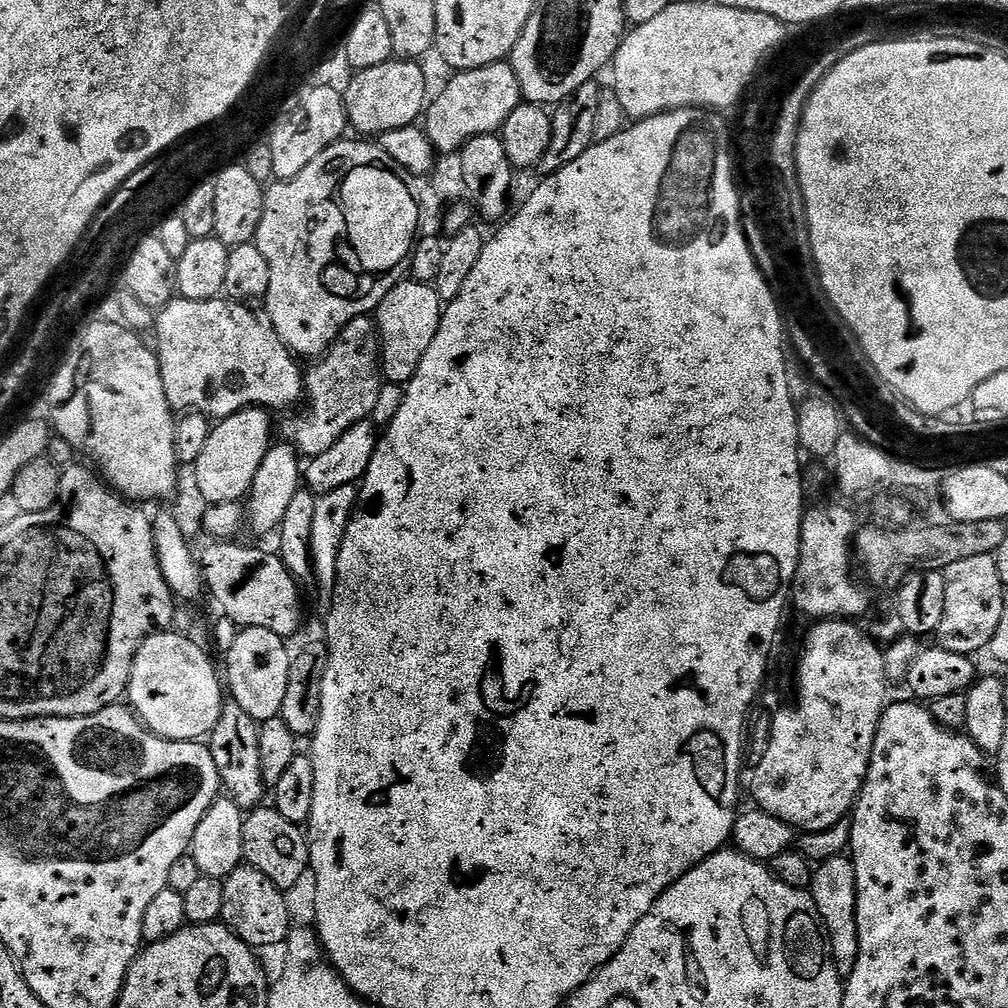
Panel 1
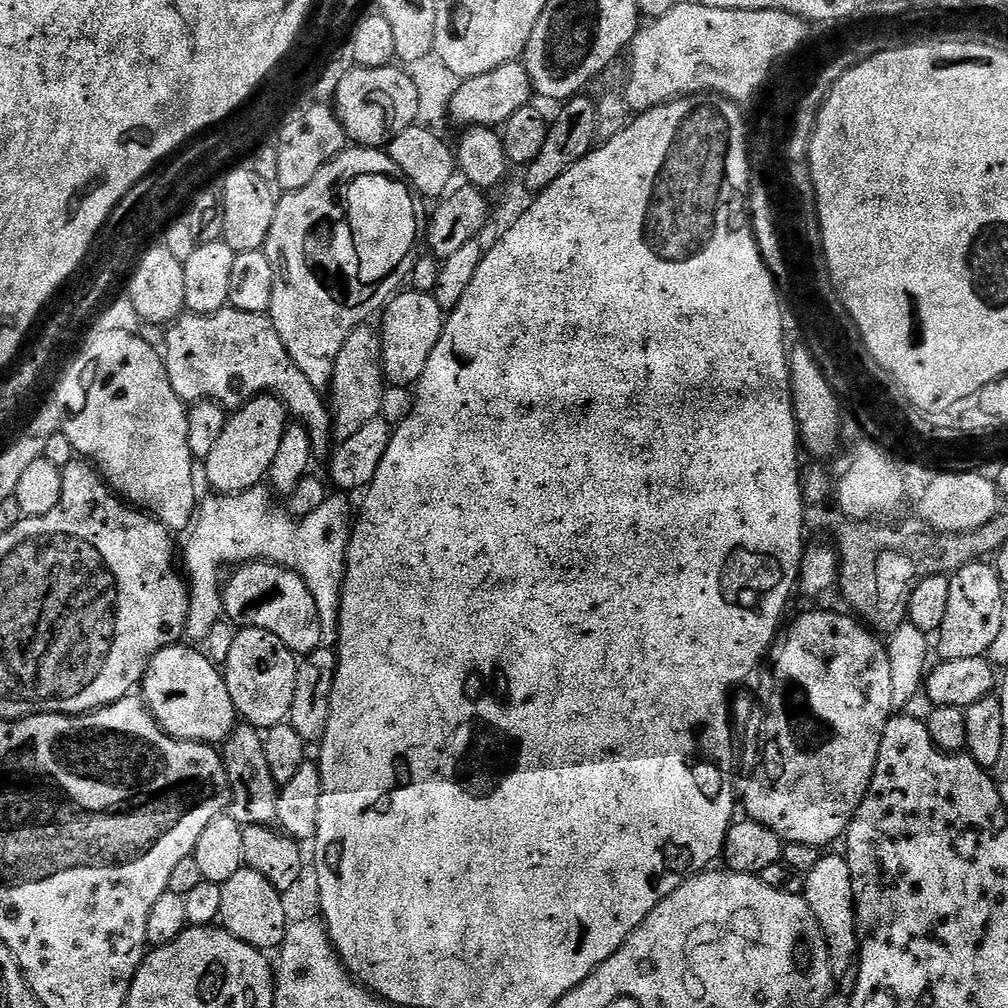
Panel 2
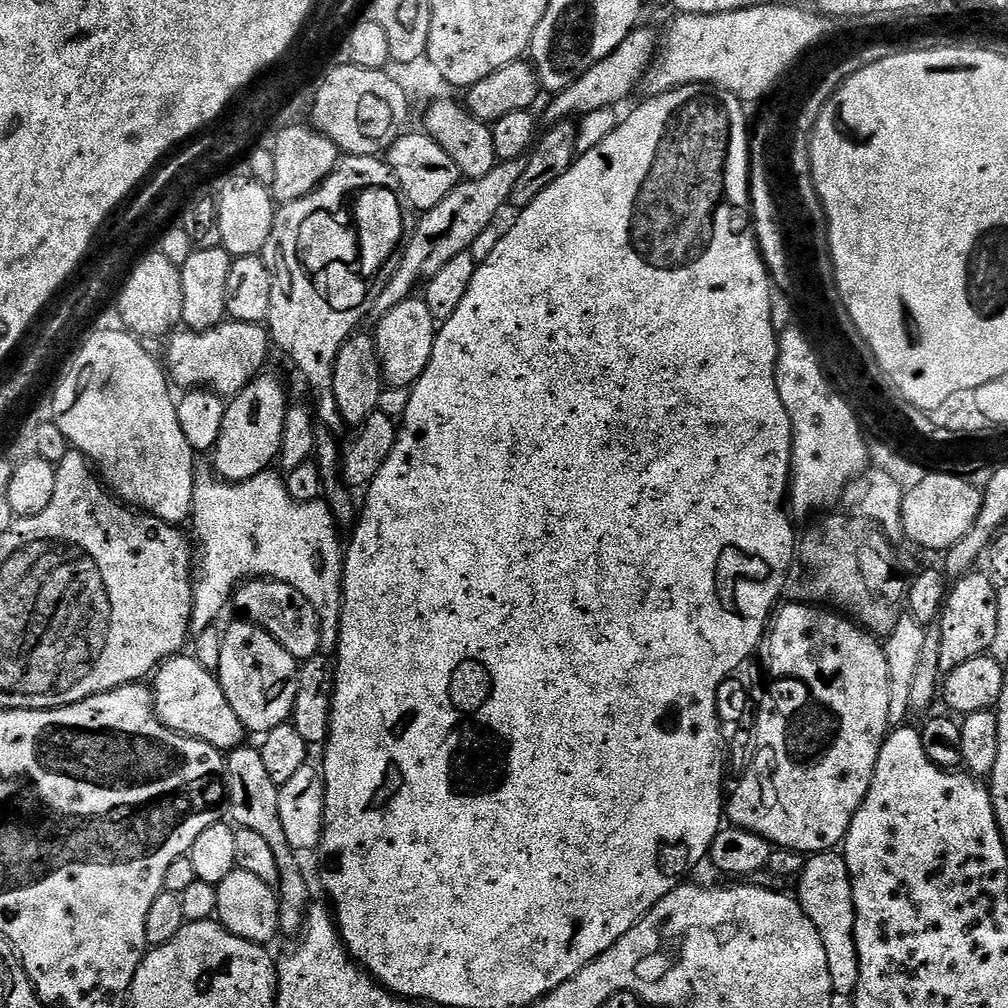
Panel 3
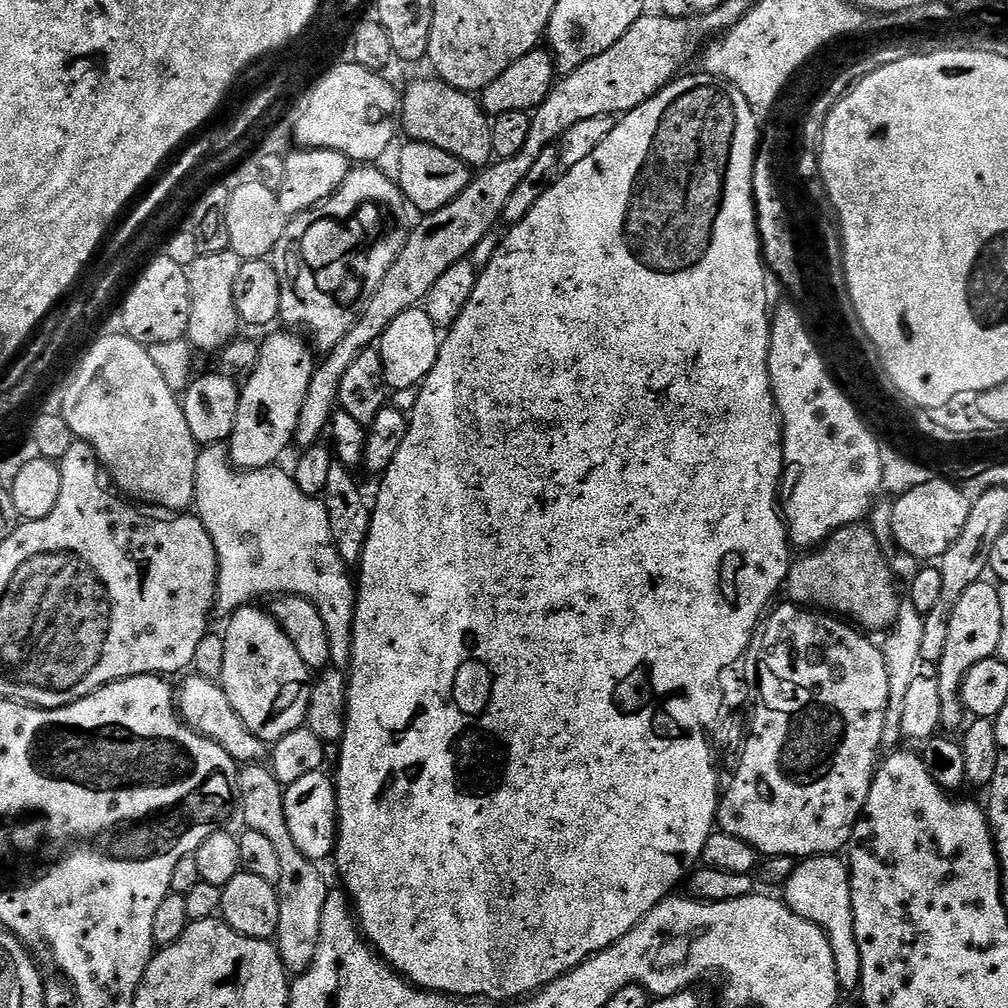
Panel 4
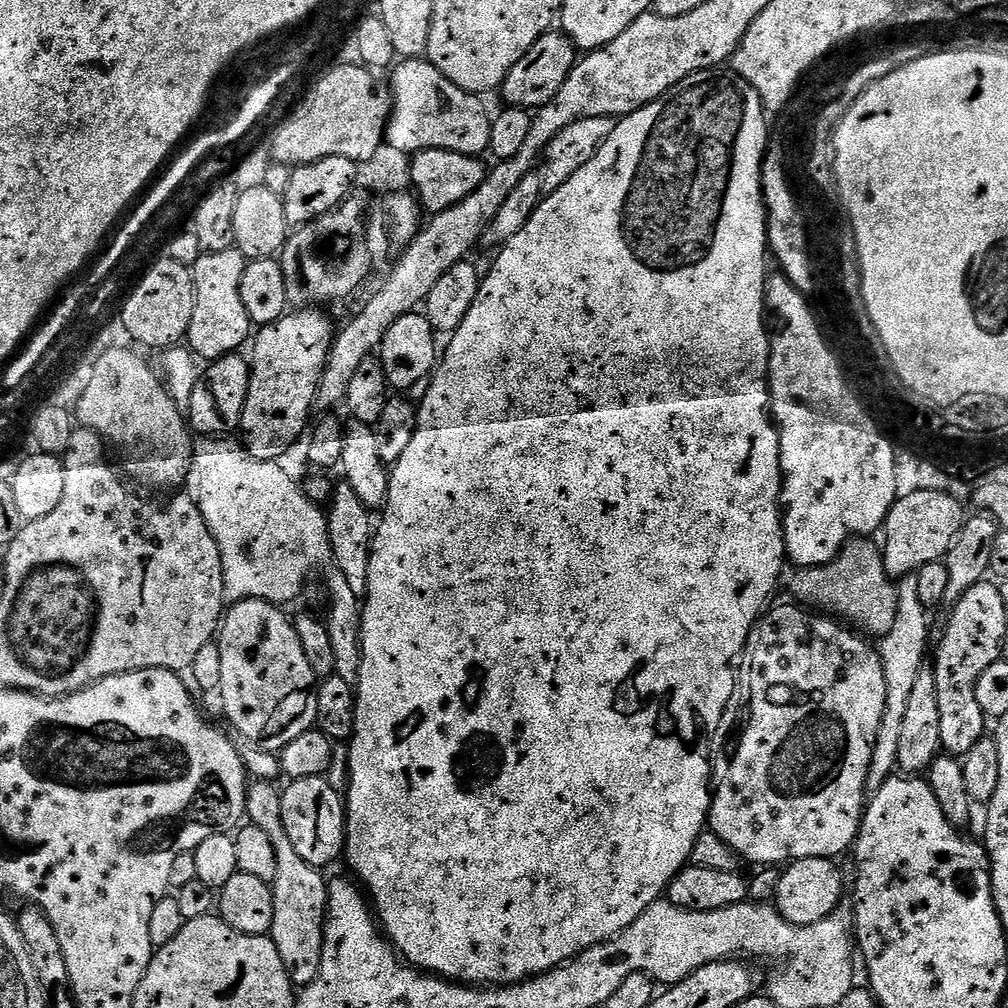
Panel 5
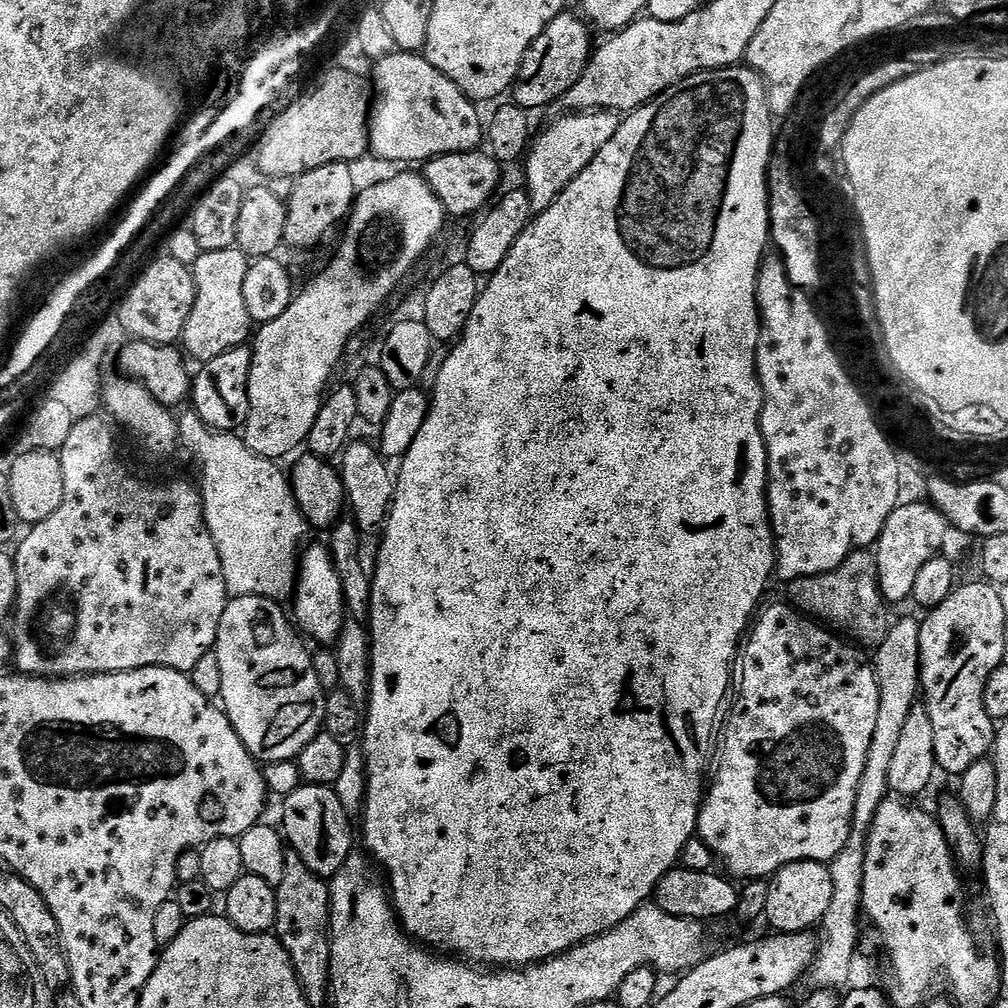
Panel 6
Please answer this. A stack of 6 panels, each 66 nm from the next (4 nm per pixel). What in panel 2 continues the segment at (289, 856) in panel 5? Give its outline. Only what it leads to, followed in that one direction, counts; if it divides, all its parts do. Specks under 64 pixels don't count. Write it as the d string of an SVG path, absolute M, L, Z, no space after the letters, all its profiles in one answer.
M244 722L232 729L228 739L222 744L224 772L228 776L230 804L234 815L241 825L271 825L278 814L278 798L280 797L276 779L270 774L270 766L266 766L264 753L264 737L251 724Z

